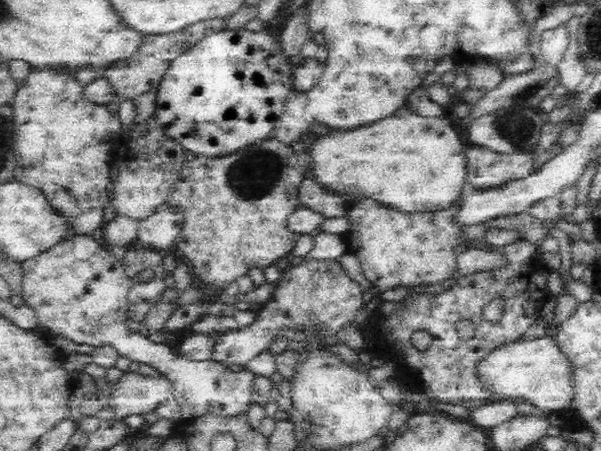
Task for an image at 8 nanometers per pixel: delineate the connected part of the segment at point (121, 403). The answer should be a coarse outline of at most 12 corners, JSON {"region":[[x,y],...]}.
{"region":[[126,372],[108,404],[119,416],[156,411],[175,398],[164,373]]}

